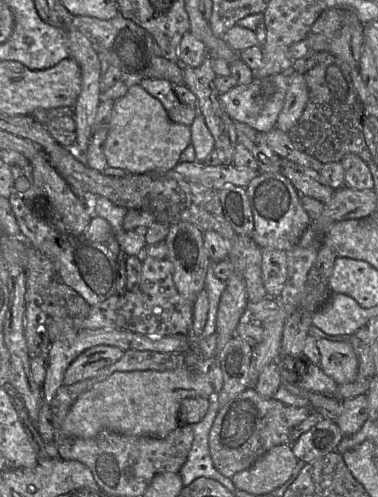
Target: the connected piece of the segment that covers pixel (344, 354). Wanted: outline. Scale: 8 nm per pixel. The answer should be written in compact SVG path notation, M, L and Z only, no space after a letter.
M317 339L323 372L338 384L355 381L358 374L358 358L349 341Z

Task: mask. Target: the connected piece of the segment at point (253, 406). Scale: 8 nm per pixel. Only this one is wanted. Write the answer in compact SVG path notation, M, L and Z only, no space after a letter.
M252 386L219 408L209 433L209 450L216 470L231 479L271 448L292 445L293 428L286 423L285 408L281 401L263 398Z

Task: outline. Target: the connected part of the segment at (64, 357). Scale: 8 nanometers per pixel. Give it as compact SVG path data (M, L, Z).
M81 329L74 335L64 335L49 345L46 361L46 377L42 386L43 401L51 404L57 390L64 385L63 378L69 365L84 351L97 345L109 345L120 348L122 351L139 350L167 353L183 353L186 350L188 337L186 335L171 335L165 337L148 337L131 331L114 329Z

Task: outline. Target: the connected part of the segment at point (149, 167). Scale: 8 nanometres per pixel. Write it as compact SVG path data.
M136 84L131 86L126 94L113 104L103 151L108 166L123 169L131 174L147 174L173 169L179 163L181 153L190 144L190 126L172 122L162 103Z

